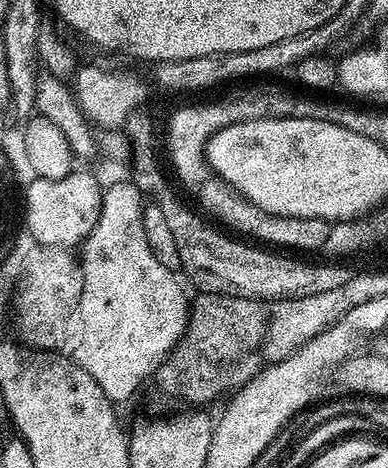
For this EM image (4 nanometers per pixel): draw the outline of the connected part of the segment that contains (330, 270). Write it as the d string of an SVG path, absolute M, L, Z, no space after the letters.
M146 111L131 113L130 118L124 126L126 140L130 142L130 152L128 157L128 166L130 165L129 176L134 185L141 191L143 198L149 204L160 207L160 212L164 214L164 220L168 222L168 228L176 238L176 251L180 251L180 263L182 269L188 271L191 269L194 273L207 273L210 277L215 277L218 281L223 281L226 285L231 285L235 294L243 297L253 297L256 300L288 300L290 297L300 297L308 295L317 295L322 291L335 290L341 287L351 277L351 270L346 270L342 263L326 263L330 265L317 265L314 261L297 261L297 256L287 255L282 251L271 251L258 243L251 243L246 239L239 239L221 228L209 225L211 222L205 216L197 217L180 198L174 194L172 186L166 182L166 177L162 174L162 169L158 166L158 149L154 146L154 121L146 114Z

